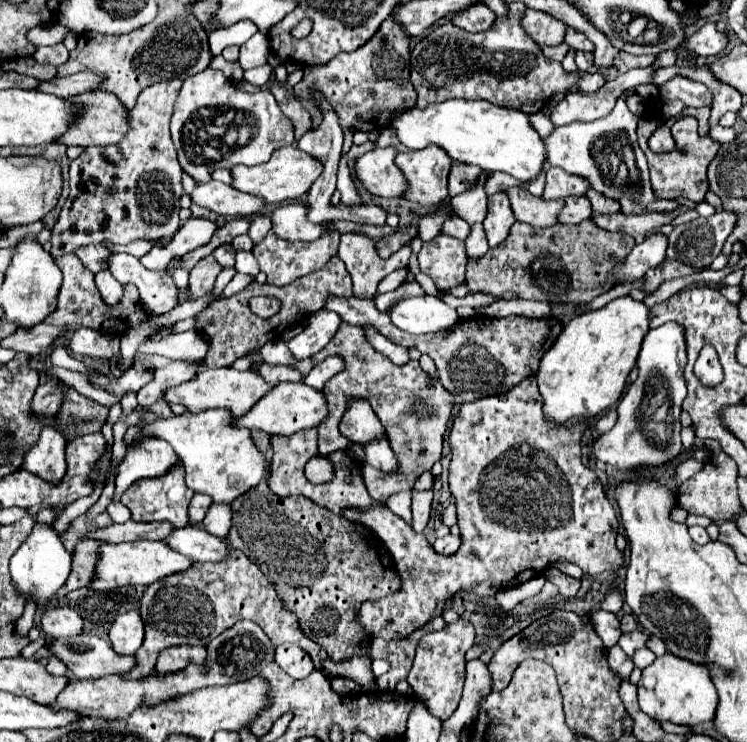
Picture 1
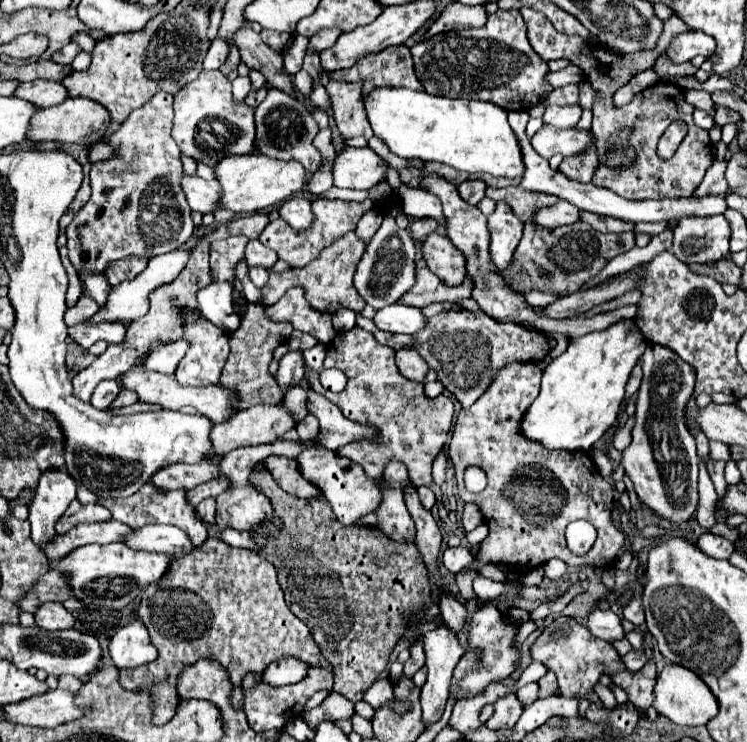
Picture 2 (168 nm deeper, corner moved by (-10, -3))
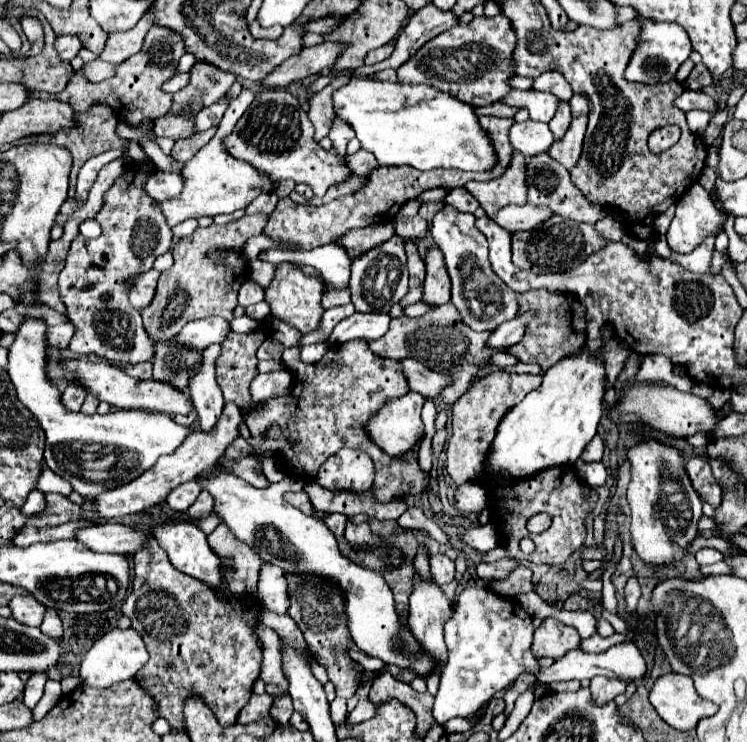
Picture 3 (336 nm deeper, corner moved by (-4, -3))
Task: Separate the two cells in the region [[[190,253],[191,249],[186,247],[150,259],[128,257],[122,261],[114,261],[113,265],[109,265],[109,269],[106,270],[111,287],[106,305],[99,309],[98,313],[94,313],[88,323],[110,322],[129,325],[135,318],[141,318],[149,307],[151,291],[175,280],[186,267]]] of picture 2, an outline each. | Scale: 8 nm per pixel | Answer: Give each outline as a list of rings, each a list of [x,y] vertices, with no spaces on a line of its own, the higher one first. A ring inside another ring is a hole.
[[[189,247],[173,250],[167,254],[162,254],[155,258],[150,258],[147,267],[137,278],[133,280],[125,280],[118,286],[111,287],[109,297],[107,298],[104,308],[99,309],[98,313],[94,313],[89,318],[88,323],[121,323],[129,325],[134,322],[135,318],[141,318],[146,314],[149,307],[149,294],[158,286],[170,284],[186,267],[187,259],[189,259],[191,249]]]
[[[128,257],[122,261],[114,261],[106,270],[110,287],[118,286],[125,280],[133,280],[147,267],[149,259],[140,257]]]

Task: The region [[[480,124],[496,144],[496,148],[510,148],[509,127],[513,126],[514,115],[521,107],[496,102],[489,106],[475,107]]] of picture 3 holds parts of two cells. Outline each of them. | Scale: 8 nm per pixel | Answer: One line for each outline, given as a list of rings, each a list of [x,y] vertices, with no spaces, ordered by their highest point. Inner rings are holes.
[[[496,102],[495,104],[491,104],[489,106],[475,107],[475,109],[478,117],[482,115],[494,115],[499,117],[514,118],[514,115],[521,110],[521,107],[513,107],[504,102]]]
[[[494,115],[479,116],[480,124],[496,144],[496,148],[510,148],[509,127],[513,126],[514,118]]]

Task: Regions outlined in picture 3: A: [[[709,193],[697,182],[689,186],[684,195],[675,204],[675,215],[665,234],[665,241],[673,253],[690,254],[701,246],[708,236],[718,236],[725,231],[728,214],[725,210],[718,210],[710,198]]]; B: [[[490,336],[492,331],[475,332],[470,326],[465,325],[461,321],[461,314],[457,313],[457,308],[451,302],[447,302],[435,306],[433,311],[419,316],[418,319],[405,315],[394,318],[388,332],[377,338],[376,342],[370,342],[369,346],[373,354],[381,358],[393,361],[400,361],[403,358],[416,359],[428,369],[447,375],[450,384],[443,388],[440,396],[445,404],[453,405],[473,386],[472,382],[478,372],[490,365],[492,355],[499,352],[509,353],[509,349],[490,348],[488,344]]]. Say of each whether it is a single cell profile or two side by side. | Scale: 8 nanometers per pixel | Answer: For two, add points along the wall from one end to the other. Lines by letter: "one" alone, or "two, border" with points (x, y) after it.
A: one
B: one

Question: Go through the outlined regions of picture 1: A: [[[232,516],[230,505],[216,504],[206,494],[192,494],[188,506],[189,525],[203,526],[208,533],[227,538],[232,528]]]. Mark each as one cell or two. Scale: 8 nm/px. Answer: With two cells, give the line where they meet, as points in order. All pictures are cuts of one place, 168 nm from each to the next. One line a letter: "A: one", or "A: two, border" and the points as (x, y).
A: two, border (213, 502), (207, 508), (201, 525)

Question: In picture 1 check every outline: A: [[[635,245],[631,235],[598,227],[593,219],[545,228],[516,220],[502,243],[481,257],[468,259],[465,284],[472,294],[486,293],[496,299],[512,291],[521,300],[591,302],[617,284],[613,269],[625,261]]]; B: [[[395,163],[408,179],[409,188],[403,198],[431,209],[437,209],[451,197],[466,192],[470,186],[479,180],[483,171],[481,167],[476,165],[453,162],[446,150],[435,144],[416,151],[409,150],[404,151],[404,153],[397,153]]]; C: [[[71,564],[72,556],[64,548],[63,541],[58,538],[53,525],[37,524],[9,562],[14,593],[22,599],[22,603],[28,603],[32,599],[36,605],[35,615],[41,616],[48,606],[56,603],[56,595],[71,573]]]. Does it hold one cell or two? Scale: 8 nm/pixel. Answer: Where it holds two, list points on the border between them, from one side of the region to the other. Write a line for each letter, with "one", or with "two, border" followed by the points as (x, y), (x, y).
A: one
B: two, border (453, 162), (448, 172), (446, 188), (450, 198)
C: one

